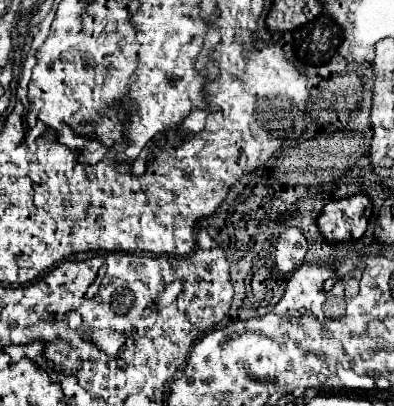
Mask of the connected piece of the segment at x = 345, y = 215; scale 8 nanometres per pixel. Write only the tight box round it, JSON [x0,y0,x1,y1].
[318,194,372,242]

